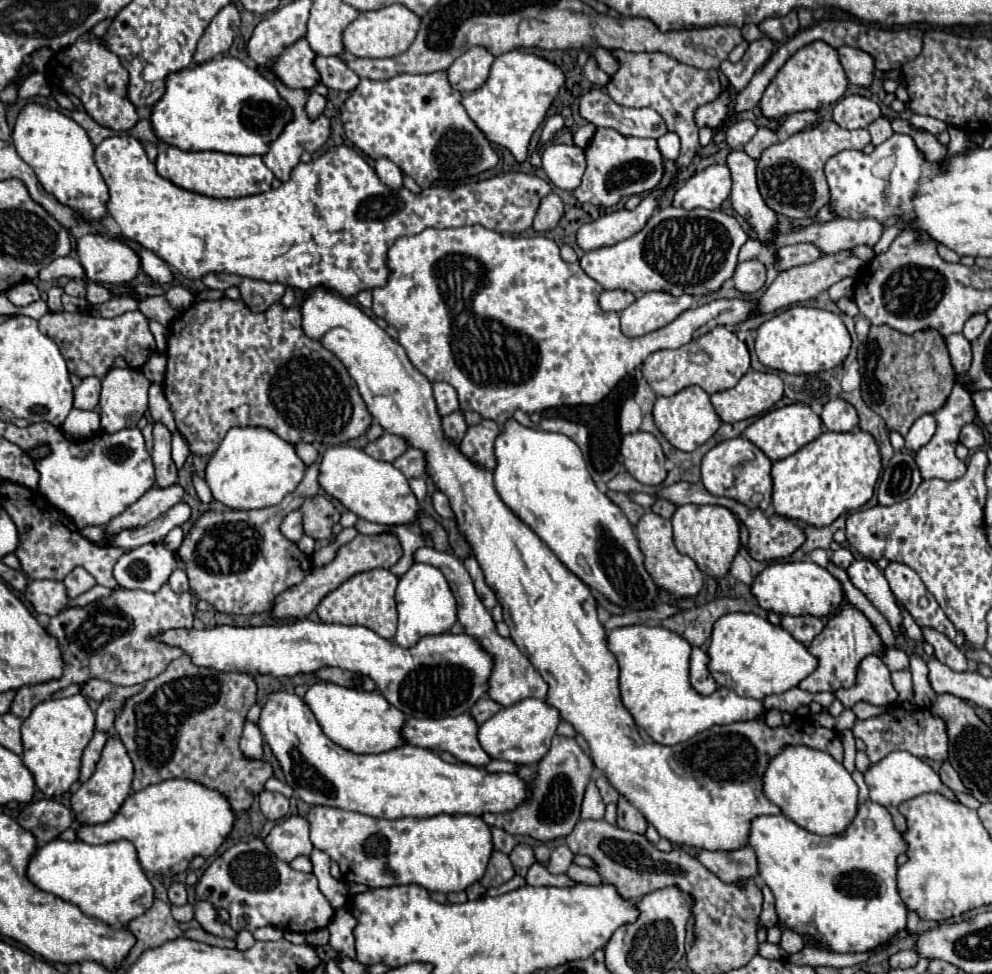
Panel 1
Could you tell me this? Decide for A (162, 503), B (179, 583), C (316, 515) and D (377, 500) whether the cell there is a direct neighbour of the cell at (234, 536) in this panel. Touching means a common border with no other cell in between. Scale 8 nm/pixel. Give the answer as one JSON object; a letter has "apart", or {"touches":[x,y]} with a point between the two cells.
{"A":"apart","B":{"touches":[187,576]},"C":{"touches":[304,498]},"D":{"touches":[318,476]}}

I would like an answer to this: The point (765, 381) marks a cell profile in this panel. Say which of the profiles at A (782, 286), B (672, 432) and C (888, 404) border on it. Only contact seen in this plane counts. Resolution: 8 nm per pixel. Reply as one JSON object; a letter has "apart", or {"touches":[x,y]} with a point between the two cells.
{"A":"apart","B":{"touches":[715,409]},"C":"apart"}

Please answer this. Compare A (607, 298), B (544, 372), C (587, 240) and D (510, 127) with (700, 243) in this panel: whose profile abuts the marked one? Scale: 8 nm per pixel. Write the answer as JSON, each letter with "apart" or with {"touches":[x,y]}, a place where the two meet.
{"A":{"touches":[621,289]},"B":{"touches":[589,275]},"C":{"touches":[627,237]},"D":"apart"}

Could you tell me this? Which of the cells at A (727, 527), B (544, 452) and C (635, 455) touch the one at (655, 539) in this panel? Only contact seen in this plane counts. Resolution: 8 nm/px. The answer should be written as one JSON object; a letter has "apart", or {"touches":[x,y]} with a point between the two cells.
{"A":{"touches":[682,552]},"B":{"touches":[643,560]},"C":"apart"}

